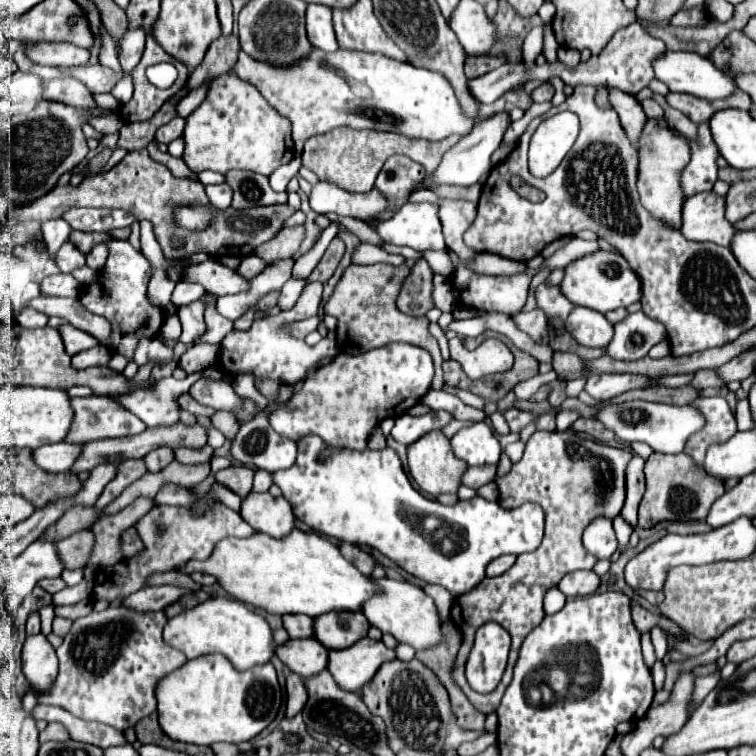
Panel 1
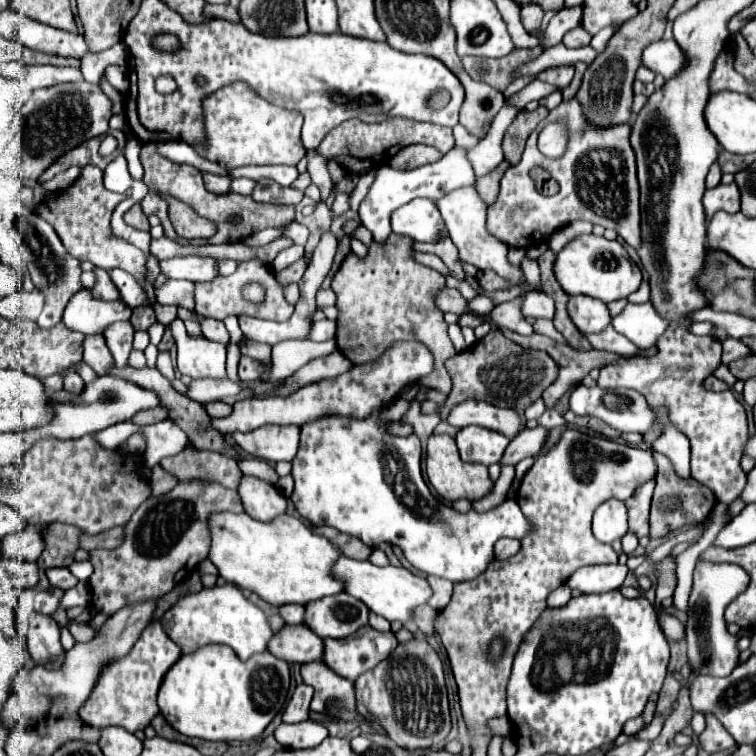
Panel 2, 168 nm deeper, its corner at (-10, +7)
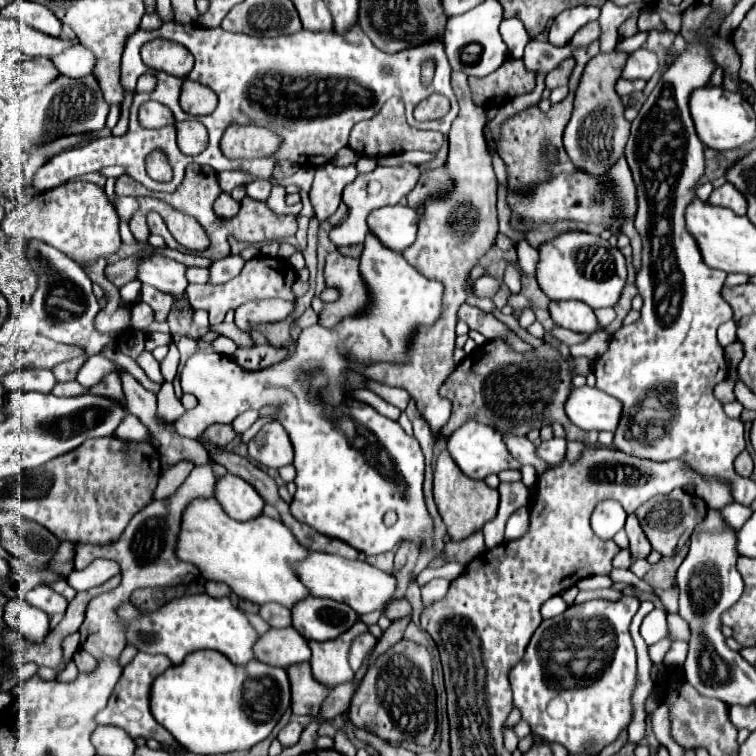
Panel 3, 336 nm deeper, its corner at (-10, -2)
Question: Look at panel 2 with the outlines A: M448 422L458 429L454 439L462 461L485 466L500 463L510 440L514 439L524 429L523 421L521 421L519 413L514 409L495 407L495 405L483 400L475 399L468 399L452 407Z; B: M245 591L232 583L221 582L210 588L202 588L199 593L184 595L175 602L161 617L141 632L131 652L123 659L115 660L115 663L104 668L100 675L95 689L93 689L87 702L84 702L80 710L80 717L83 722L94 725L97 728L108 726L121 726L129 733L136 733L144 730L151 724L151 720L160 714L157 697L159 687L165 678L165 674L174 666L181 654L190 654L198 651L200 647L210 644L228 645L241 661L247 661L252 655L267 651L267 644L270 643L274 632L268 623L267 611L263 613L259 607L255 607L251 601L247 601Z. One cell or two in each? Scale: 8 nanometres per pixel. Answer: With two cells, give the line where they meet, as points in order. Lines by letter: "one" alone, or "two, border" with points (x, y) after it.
A: two, border (458, 429), (467, 424), (478, 424), (501, 432), (509, 440)
B: two, border (160, 620), (162, 628), (182, 653)

